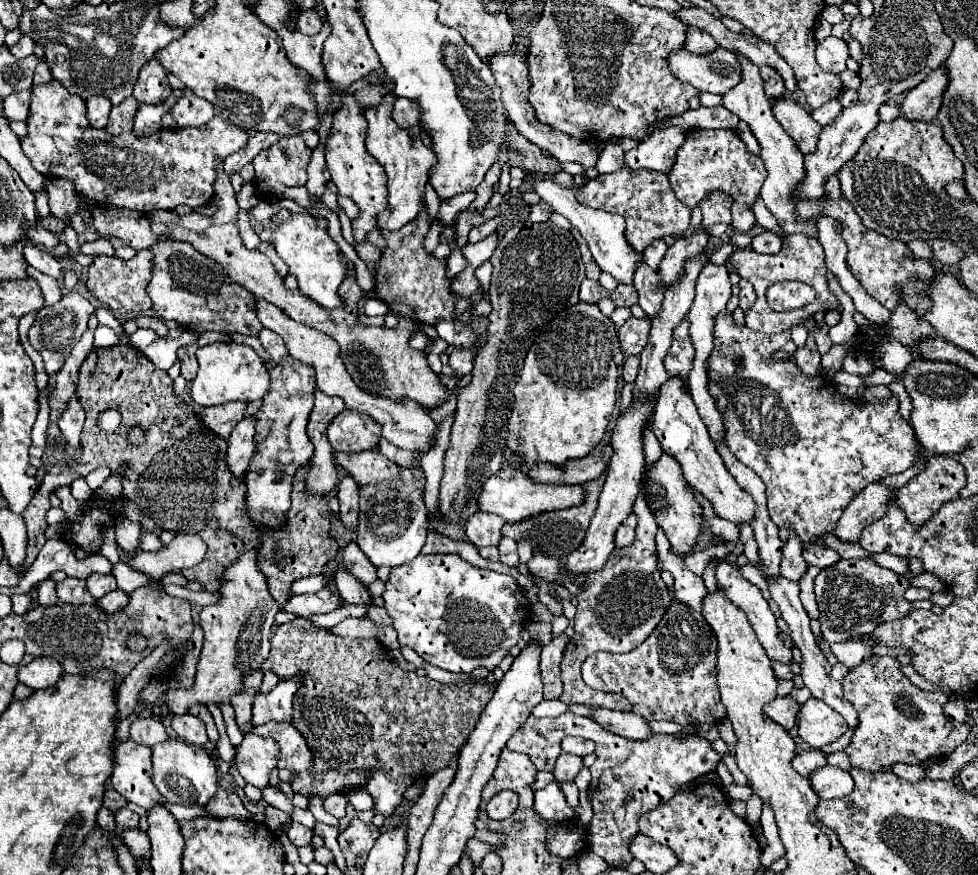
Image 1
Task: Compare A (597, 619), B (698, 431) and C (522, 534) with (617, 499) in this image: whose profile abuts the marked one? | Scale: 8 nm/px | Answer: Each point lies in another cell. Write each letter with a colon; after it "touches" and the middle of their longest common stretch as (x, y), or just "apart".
A: touches (602, 565)
B: touches (652, 412)
C: touches (590, 519)

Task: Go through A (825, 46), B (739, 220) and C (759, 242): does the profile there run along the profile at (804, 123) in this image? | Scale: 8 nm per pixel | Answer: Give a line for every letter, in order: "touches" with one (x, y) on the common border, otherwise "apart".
A: apart
B: apart
C: apart

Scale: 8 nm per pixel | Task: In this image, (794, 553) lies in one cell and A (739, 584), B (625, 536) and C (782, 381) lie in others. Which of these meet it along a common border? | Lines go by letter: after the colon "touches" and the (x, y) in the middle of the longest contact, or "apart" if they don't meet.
A: apart
B: apart
C: touches (796, 533)

